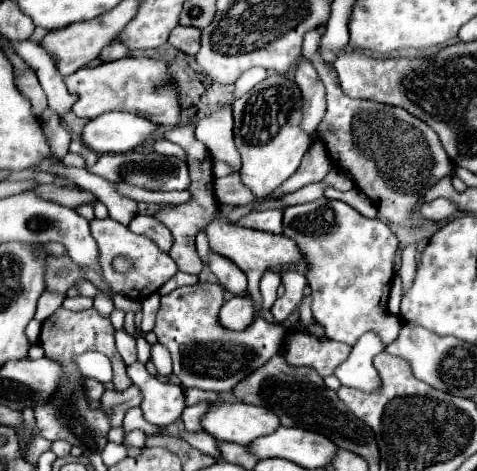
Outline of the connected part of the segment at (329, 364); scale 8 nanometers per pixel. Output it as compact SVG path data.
M288 329L284 341L288 341L288 349L284 349L288 365L312 367L322 377L332 375L336 365L344 363L352 351L350 345L328 341L326 337L314 337L302 329Z

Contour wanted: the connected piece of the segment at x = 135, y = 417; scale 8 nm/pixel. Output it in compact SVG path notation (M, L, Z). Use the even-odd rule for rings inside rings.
M134 407L134 409L130 409L130 411L126 413L126 417L124 417L124 425L122 425L122 427L124 427L126 433L132 431L132 429L142 429L148 437L158 433L158 427L156 427L156 425L150 425L148 421L144 421L140 407Z

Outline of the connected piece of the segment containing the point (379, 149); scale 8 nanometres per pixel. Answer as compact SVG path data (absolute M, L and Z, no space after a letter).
M310 31L304 37L304 57L316 67L324 87L328 109L324 121L318 127L318 139L324 141L334 165L348 173L356 187L364 191L376 205L380 205L380 217L412 227L416 215L412 213L422 195L436 185L442 177L450 175L452 161L446 155L438 135L418 117L406 113L400 107L390 107L366 99L352 99L340 89L338 73L332 65L324 63L318 55L320 33Z

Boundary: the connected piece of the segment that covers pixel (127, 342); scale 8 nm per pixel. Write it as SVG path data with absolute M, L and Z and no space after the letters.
M122 329L116 331L114 337L116 337L116 347L118 347L124 363L126 363L126 365L134 363L134 361L136 361L136 341L134 341L134 337L132 337L130 333L122 331Z

